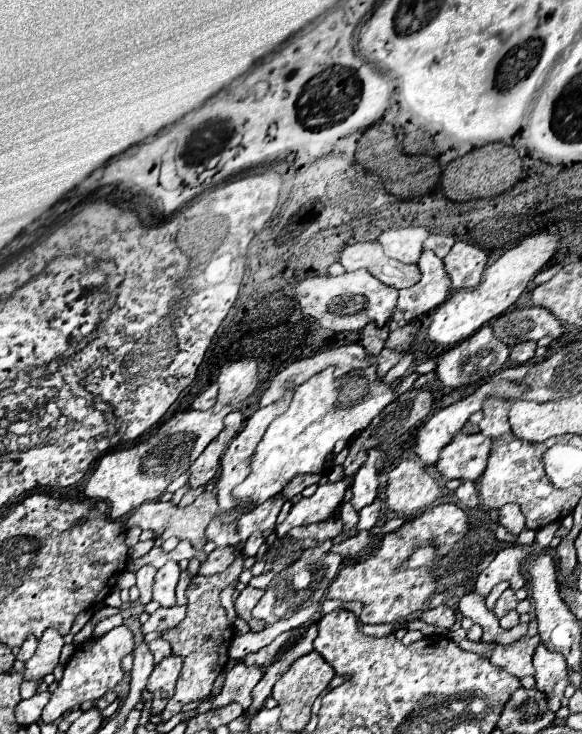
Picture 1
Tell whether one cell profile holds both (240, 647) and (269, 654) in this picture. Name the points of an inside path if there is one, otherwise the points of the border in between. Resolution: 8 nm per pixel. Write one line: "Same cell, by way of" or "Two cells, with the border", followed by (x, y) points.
Two cells, with the border (243, 661), (249, 654), (258, 652), (259, 650), (264, 649), (264, 647), (270, 646), (281, 634), (284, 634), (285, 632), (294, 629), (298, 631)

